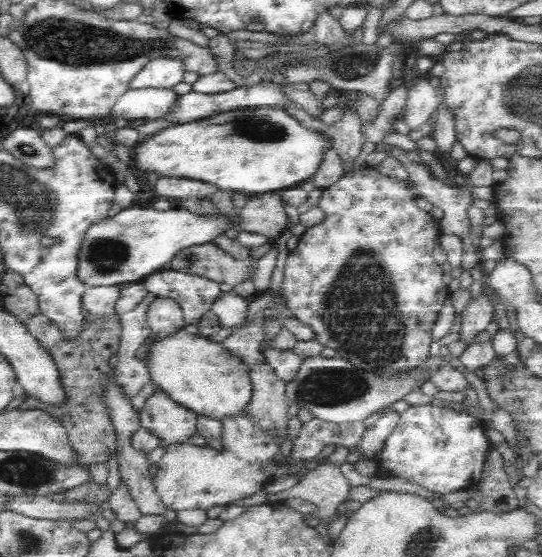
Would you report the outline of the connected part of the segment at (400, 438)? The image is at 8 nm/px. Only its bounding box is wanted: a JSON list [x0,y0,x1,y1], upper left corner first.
[375,405,492,495]

